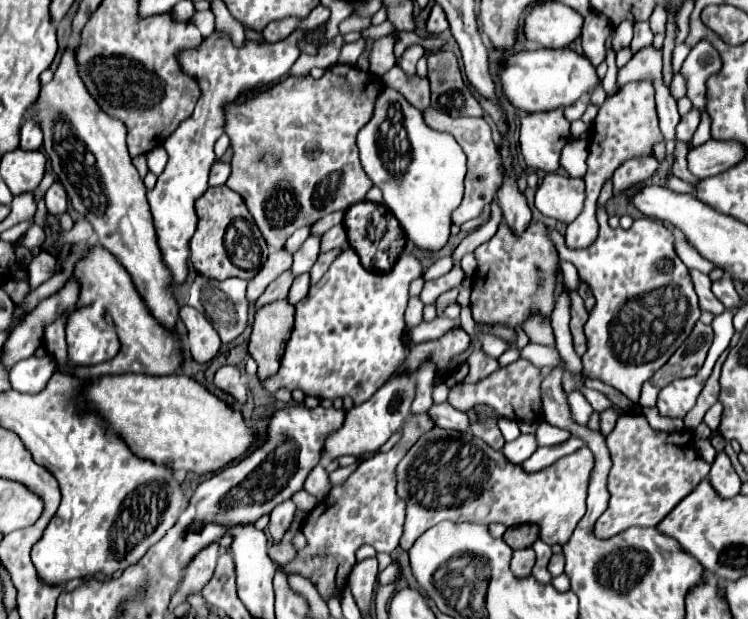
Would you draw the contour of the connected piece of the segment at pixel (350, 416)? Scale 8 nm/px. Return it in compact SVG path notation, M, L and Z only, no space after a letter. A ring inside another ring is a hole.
M392 378L392 382L386 382L368 402L354 406L346 414L346 422L340 430L332 432L322 450L322 458L336 460L340 456L362 456L366 452L376 452L400 426L404 424L404 418L410 414L410 404L414 400L414 378Z

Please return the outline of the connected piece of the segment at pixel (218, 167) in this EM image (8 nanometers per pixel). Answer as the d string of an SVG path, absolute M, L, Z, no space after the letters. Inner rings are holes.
M214 162L212 172L210 172L210 186L220 186L228 180L230 174L230 166L224 162Z

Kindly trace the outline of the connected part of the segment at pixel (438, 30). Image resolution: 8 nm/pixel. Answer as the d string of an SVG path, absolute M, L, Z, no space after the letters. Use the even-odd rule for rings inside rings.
M438 4L432 8L432 14L430 14L430 18L428 18L426 30L428 30L430 34L442 34L444 30L448 30L446 14L444 14L444 10L442 10Z

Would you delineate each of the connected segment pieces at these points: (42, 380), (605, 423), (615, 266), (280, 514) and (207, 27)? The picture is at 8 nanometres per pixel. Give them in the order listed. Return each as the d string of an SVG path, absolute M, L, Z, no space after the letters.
M24 358L10 370L10 384L14 390L24 394L38 394L46 388L48 380L52 378L56 362L52 358Z
M612 410L602 412L602 414L600 414L600 432L602 432L604 436L608 436L608 434L612 432L612 428L614 428L616 420L618 420L618 414L616 414L616 412L612 412Z
M600 206L596 208L596 218L600 224L600 234L590 248L584 248L584 250L568 248L564 242L564 236L554 228L548 230L550 232L548 236L552 236L552 242L554 242L554 248L558 250L560 260L572 262L580 278L592 288L592 294L596 296L596 306L590 312L590 318L584 326L584 332L588 336L588 352L582 356L584 376L598 378L618 388L630 400L636 402L640 398L642 384L668 362L668 358L688 338L694 324L698 322L700 318L698 298L694 292L690 272L674 250L674 234L666 226L662 226L660 222L656 224L656 220L650 220L650 218L640 218L640 220L634 220L630 230L610 228L608 214Z
M286 500L286 502L282 502L280 506L276 506L276 508L272 510L268 530L270 530L272 538L274 538L274 542L278 542L278 540L284 536L286 528L288 528L290 522L292 522L294 512L296 512L296 506L294 506L292 500Z
M212 10L196 12L192 16L192 22L198 26L198 30L204 34L204 38L208 38L214 32L214 14L212 14Z

